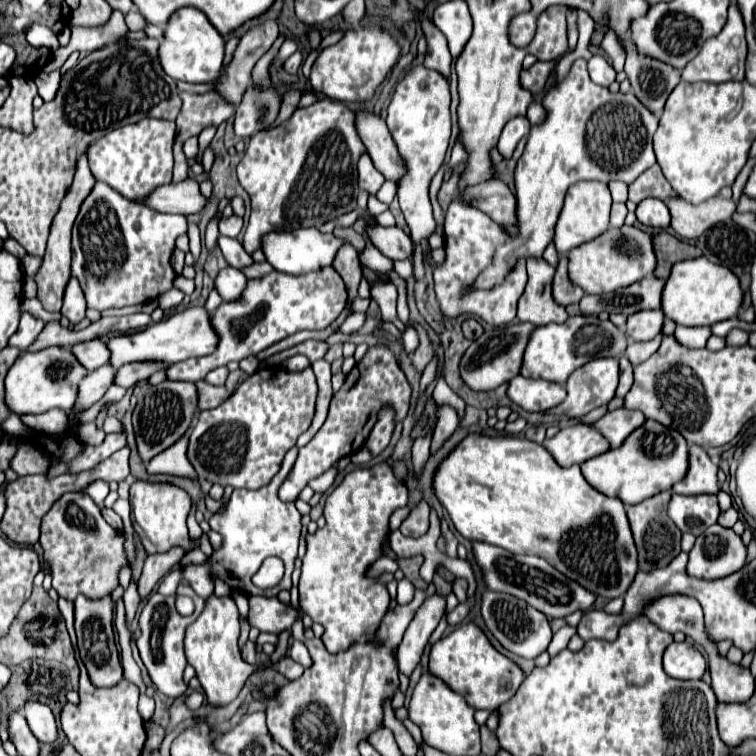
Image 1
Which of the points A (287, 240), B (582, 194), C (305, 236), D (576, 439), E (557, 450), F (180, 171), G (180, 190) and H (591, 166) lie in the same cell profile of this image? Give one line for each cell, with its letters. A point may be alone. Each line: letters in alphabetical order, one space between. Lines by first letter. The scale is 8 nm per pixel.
A C
B
D E
F
G
H

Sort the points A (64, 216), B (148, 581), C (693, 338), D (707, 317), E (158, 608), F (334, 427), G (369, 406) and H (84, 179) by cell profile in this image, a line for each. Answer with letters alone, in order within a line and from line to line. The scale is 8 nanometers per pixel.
A H
B
C
D
E
F G

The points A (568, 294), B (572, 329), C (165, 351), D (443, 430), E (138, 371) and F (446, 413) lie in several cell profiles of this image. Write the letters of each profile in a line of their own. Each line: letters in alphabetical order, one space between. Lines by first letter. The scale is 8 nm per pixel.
A
B
C
D F
E

